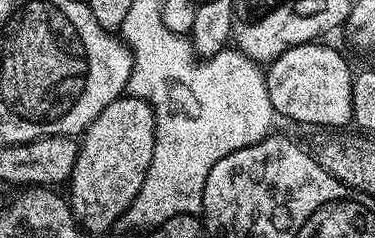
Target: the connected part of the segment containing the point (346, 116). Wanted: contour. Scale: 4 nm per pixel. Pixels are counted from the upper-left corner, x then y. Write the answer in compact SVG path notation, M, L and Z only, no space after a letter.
M322 41L289 48L266 67L267 91L276 115L307 126L343 126L352 121L353 69L331 46Z

